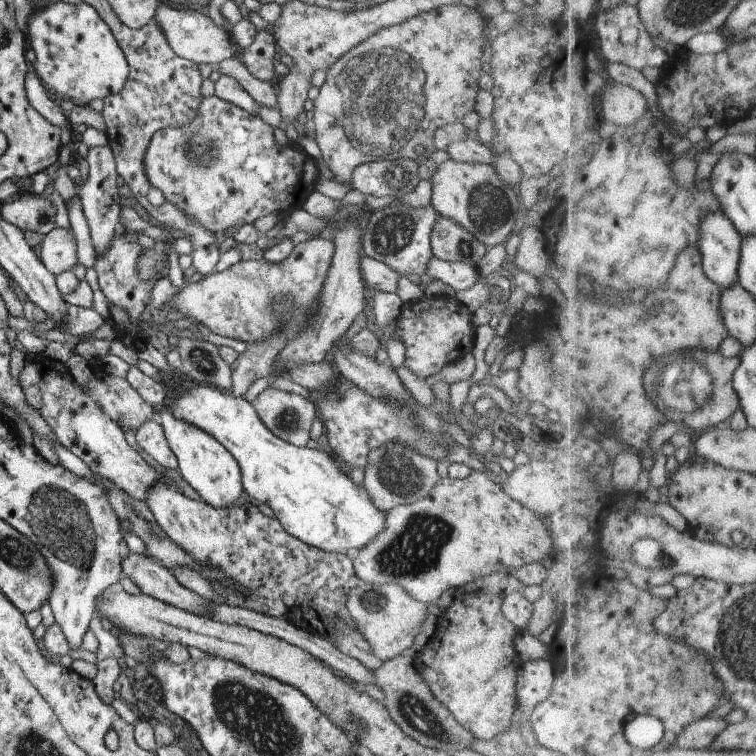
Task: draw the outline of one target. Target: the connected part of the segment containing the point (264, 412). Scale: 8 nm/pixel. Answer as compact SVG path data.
M267 387L251 402L269 432L296 447L311 445L311 421L317 415L313 401L284 390Z

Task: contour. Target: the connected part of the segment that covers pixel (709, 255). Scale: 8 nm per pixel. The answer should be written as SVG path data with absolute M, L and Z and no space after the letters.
M723 210L709 212L701 222L698 249L703 257L704 270L722 289L739 282L742 233Z

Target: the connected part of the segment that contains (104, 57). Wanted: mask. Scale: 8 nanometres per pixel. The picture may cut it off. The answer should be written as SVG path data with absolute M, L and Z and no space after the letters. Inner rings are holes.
M59 1L48 3L45 8L36 8L23 34L26 48L35 55L35 62L30 67L34 69L37 78L53 100L67 98L87 105L93 98L104 99L118 93L127 80L128 66L121 47L116 43L109 27L99 18L97 11L84 2L71 4Z

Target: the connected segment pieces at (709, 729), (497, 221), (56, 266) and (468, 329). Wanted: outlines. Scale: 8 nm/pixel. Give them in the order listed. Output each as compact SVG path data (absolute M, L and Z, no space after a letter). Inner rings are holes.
M709 718L694 722L677 736L674 746L681 749L708 749L713 746L715 738L729 726L723 718Z
M450 158L437 166L429 181L430 206L441 217L453 219L487 249L505 243L511 234L520 203L516 189L500 181L492 166L455 162Z
M57 227L47 232L36 249L39 260L50 274L71 270L76 264L75 238L69 227Z
M423 294L414 303L402 305L392 332L392 337L399 340L405 348L402 365L407 366L415 376L425 379L439 372L446 364L470 353L475 329L470 317L468 308L447 296Z

